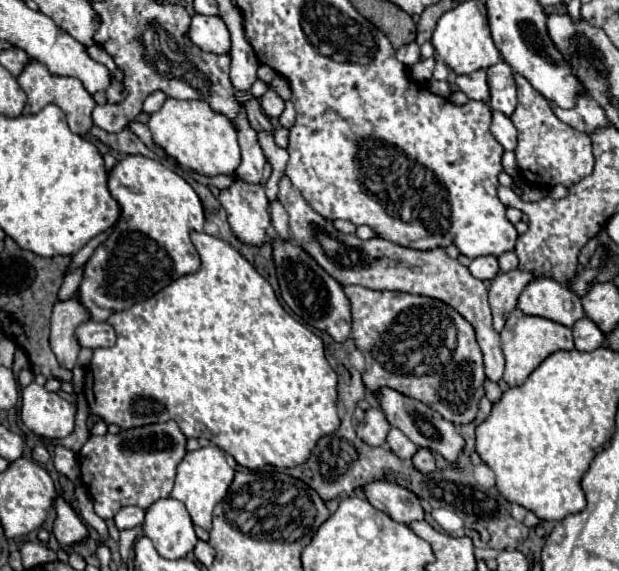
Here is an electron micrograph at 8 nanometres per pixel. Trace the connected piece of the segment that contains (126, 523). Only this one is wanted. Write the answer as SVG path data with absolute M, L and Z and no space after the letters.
M125 506L117 512L115 516L115 526L119 530L125 530L125 528L133 528L137 524L141 524L145 518L145 510L139 508L139 506Z

